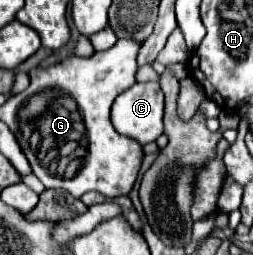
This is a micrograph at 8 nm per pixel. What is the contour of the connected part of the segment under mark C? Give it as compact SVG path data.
M136 82L112 104L114 128L142 146L156 142L156 138L164 132L162 116L164 96L160 84L154 82Z

